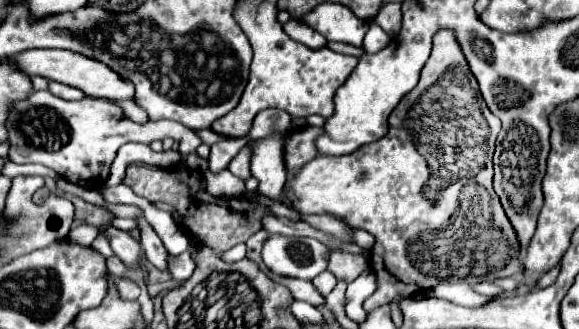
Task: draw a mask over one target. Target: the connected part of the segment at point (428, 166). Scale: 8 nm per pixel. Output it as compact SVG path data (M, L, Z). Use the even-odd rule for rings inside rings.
M438 31L434 35L434 47L420 73L418 85L398 103L390 115L388 134L348 155L318 155L286 181L284 193L296 211L304 215L334 215L348 225L364 229L376 237L370 259L378 277L378 289L364 301L366 311L388 305L396 295L412 297L416 291L430 289L442 279L468 281L486 275L496 275L492 279L498 279L522 273L516 233L492 189L492 153L494 141L500 133L500 121L490 113L478 93L478 83L470 73L458 43L454 41L454 33ZM444 267L464 269L468 273L446 273Z

